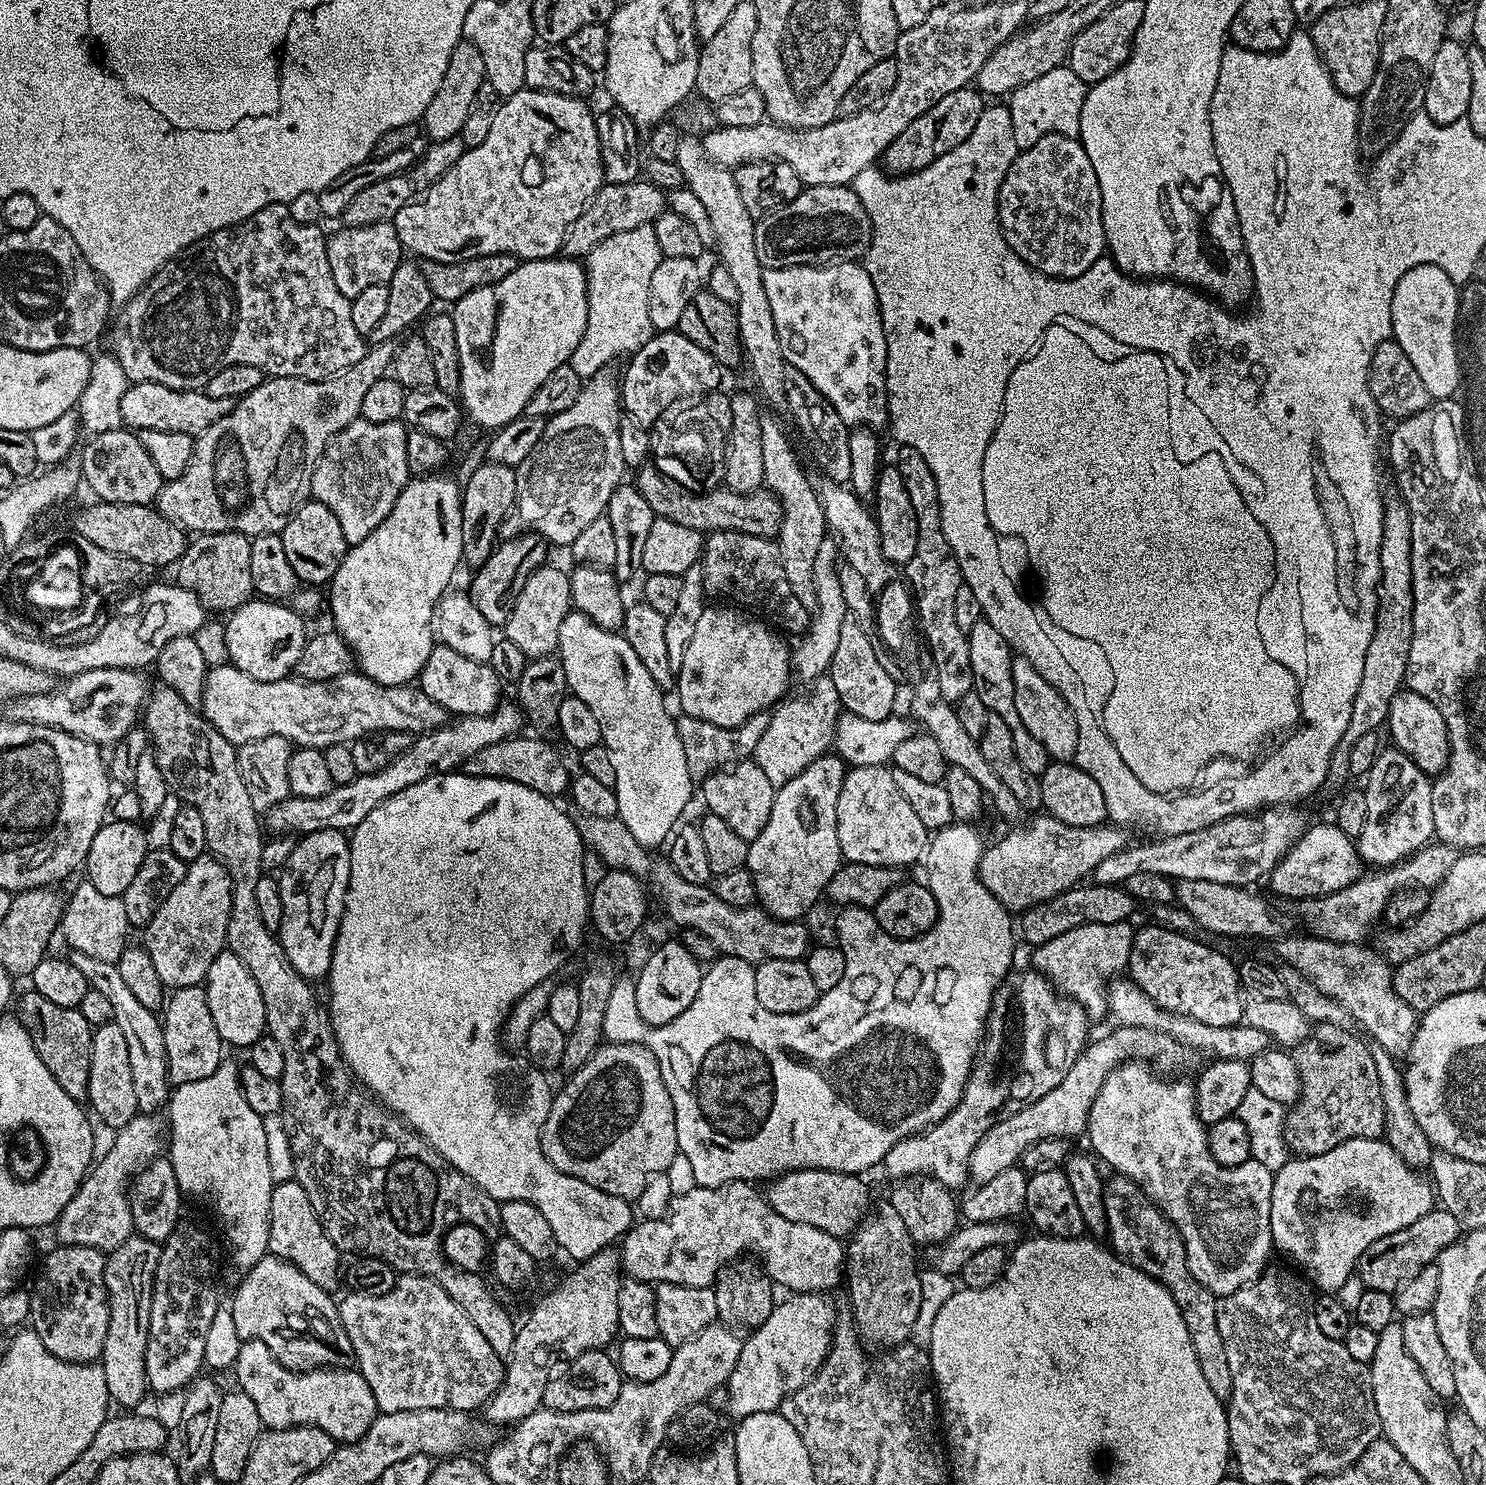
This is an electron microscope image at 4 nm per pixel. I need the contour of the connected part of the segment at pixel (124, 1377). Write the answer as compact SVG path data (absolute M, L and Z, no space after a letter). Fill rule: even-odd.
M133 1234L107 1255L104 1263L110 1326L100 1365L106 1374L108 1395L113 1403L130 1408L138 1405L148 1394L145 1378L145 1352L149 1340L150 1307L153 1306L153 1282L160 1261L161 1245Z

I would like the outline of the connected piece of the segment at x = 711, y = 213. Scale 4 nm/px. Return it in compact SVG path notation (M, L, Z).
M681 135L678 142L678 154L674 165L680 171L683 183L702 202L706 215L710 217L710 226L714 226L715 249L720 250L719 263L730 270L738 289L735 302L736 321L740 330L740 345L746 364L752 367L752 376L760 387L759 395L769 400L774 407L783 409L786 405L786 361L782 346L778 342L778 330L774 326L774 314L770 314L770 302L766 299L764 269L758 262L758 250L754 250L754 226L756 220L746 210L738 182L734 182L732 172L715 164L706 154L703 139L699 135Z

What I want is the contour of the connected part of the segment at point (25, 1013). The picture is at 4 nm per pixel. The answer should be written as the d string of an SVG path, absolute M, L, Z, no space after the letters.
M28 990L20 1000L18 1019L30 1034L34 1050L38 1058L42 1058L42 1066L54 1074L54 1082L58 1082L58 1086L62 1086L70 1098L87 1101L93 1027L90 1022L86 1022L86 1018L82 1018L80 1009L54 1006L54 1002L42 998L42 994Z

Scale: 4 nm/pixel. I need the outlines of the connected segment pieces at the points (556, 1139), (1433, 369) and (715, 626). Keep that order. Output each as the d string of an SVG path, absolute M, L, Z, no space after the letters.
M605 1042L592 1055L590 1062L586 1062L586 1066L582 1066L576 1072L571 1073L565 1080L568 1081L565 1082L564 1089L561 1092L559 1089L553 1095L550 1114L546 1114L546 1122L542 1126L540 1145L546 1154L546 1158L562 1174L570 1174L574 1178L582 1178L582 1182L590 1182L590 1186L594 1186L598 1190L606 1190L606 1194L620 1196L629 1202L635 1201L635 1196L643 1194L648 1180L654 1179L659 1172L666 1171L675 1160L678 1160L680 1150L678 1146L678 1126L674 1118L674 1102L670 1102L670 1090L666 1090L666 1082L662 1082L662 1070L658 1070L658 1062L654 1058L654 1054L650 1054L650 1050L645 1048L643 1044Z
M1423 264L1414 266L1414 270L1406 270L1402 278L1398 278L1398 286L1394 286L1394 298L1390 306L1392 315L1392 335L1391 339L1398 342L1398 346L1414 362L1414 370L1418 370L1422 383L1430 382L1430 374L1438 374L1438 364L1442 362L1454 362L1452 356L1452 320L1460 316L1461 293L1458 286L1442 270L1433 264Z
M706 610L702 618L698 618L694 638L690 638L690 646L686 646L686 658L682 660L675 691L680 692L679 711L683 715L714 722L714 726L733 728L746 722L746 718L781 703L788 683L794 680L794 669L789 645L784 645L767 623L740 610L728 611L732 612Z

